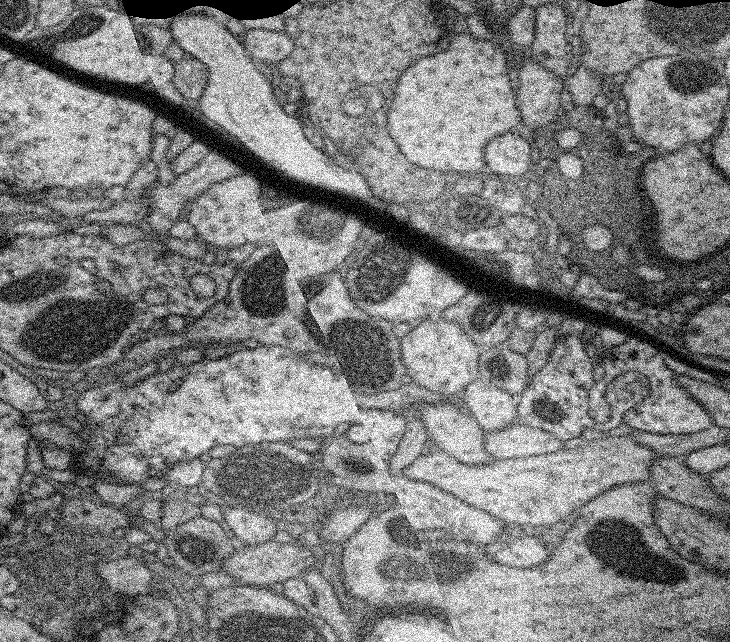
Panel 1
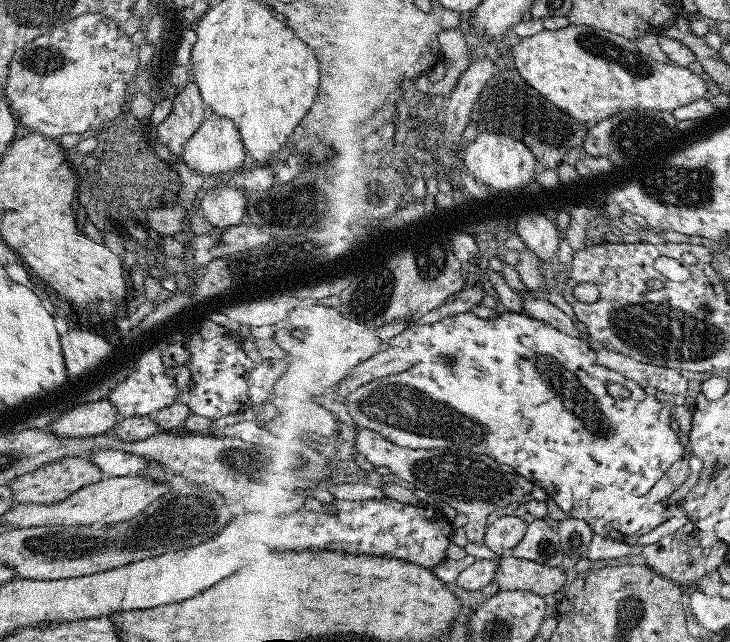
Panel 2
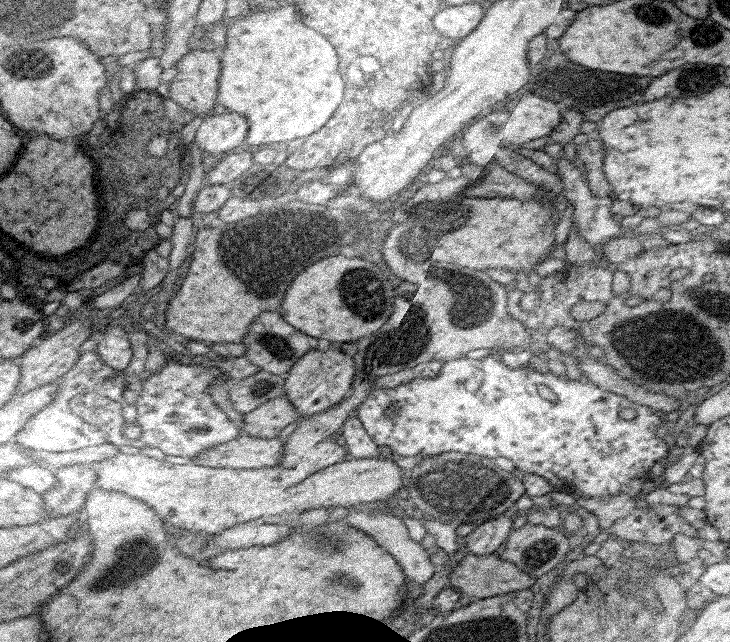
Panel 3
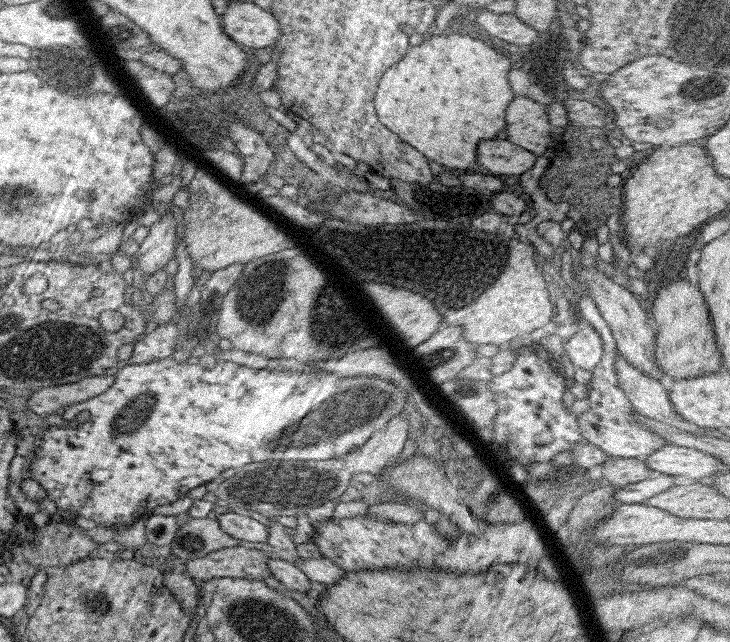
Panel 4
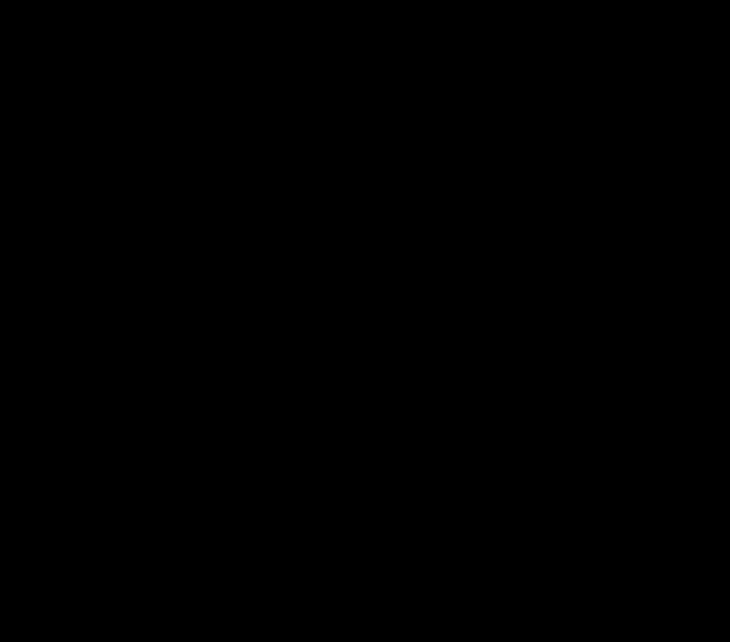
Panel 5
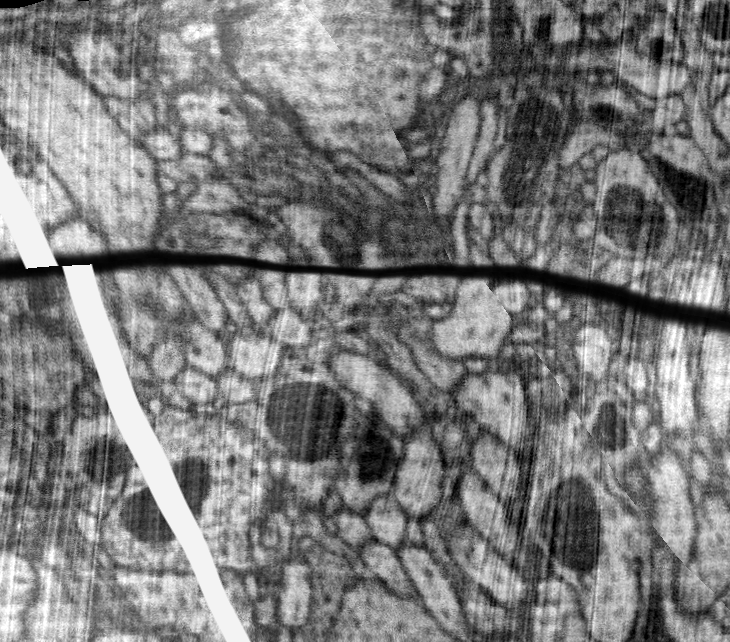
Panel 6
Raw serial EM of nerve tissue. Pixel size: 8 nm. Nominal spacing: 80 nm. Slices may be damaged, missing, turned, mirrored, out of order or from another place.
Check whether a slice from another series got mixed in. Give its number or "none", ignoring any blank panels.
6

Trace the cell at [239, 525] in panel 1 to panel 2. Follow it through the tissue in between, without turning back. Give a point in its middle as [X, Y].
[505, 532]

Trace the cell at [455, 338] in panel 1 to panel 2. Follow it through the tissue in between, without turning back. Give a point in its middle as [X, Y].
[334, 348]

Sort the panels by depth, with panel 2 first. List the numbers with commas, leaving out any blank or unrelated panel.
2, 4, 3, 1

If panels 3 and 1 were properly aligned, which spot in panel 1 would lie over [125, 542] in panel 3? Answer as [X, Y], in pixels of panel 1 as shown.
[625, 529]

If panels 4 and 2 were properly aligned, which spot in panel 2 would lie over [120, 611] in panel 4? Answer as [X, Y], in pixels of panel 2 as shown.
[610, 622]

